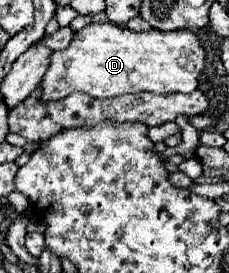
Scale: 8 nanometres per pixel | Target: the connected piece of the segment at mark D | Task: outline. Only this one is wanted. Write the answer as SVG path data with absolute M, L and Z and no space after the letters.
M93 23L77 31L67 49L51 55L51 65L41 79L41 99L59 101L75 91L95 99L143 91L161 95L191 93L201 85L205 57L201 39L193 31L131 31L113 23Z

